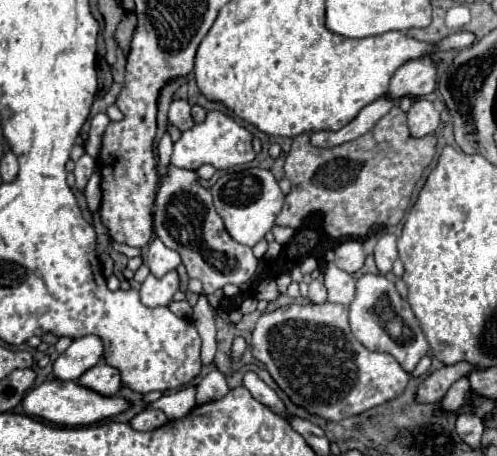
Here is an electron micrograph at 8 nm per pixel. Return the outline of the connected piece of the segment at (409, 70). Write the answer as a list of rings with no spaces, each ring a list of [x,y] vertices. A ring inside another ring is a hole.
[[[411,60],[393,74],[385,96],[395,102],[399,102],[405,96],[421,98],[435,90],[435,82],[437,82],[437,72],[433,60],[425,60],[425,62]]]

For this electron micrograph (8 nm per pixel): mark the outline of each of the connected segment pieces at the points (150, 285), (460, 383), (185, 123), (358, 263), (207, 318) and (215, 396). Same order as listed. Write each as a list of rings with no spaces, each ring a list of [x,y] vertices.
[[[175,270],[167,272],[163,278],[147,276],[147,280],[141,284],[141,302],[147,308],[165,306],[173,300],[173,294],[179,290],[179,276]]]
[[[463,376],[463,378],[459,378],[451,388],[449,388],[449,392],[445,394],[445,398],[443,398],[443,408],[445,410],[459,410],[461,406],[463,406],[463,396],[465,396],[465,392],[467,392],[467,382],[469,382],[469,378],[467,376]]]
[[[173,98],[171,108],[169,108],[169,122],[173,126],[177,126],[179,130],[189,130],[195,126],[193,118],[191,118],[191,106],[187,100],[183,98]]]
[[[345,240],[335,248],[335,264],[353,274],[357,272],[365,262],[365,254],[363,254],[363,244],[361,240]]]
[[[199,294],[197,304],[193,306],[193,324],[203,338],[203,348],[201,348],[201,360],[203,364],[213,362],[215,356],[215,318],[213,318],[213,308],[209,306],[209,300],[205,294]]]
[[[219,370],[209,372],[203,376],[203,380],[197,384],[197,404],[207,404],[211,400],[219,400],[229,392],[229,386]]]

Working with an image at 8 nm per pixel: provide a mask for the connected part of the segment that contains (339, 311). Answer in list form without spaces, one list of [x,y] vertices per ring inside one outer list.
[[[291,304],[275,312],[265,312],[253,330],[251,352],[253,356],[267,366],[273,380],[287,392],[287,396],[297,404],[309,410],[311,414],[323,416],[325,420],[339,422],[343,418],[363,414],[375,406],[387,404],[389,400],[403,394],[409,374],[397,364],[391,354],[379,354],[367,350],[349,330],[347,306],[343,304]]]

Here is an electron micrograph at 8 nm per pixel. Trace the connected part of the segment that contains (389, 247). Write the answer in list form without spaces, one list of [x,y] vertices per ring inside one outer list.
[[[383,234],[375,246],[375,264],[381,274],[391,272],[397,260],[397,238],[393,234]]]

